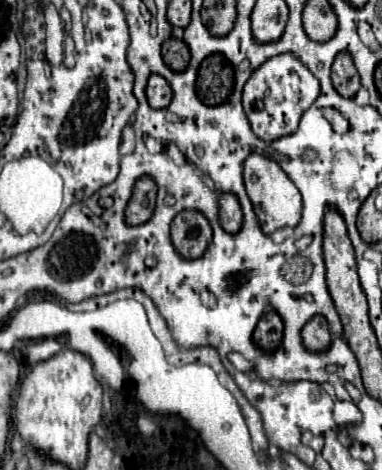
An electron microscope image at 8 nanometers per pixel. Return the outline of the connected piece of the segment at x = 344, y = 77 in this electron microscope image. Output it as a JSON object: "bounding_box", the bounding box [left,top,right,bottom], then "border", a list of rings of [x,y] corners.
{"bounding_box":[332,52,360,98],"border":[[[340,52],[332,64],[332,84],[344,98],[352,98],[360,90],[360,76],[350,54]]]}

